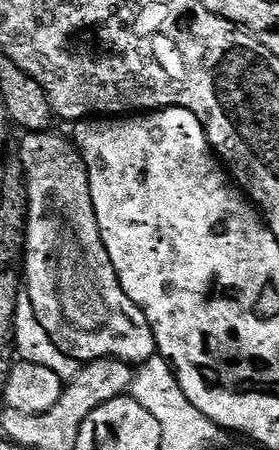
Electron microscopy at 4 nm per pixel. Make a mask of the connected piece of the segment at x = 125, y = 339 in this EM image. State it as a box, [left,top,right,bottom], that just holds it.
[19,130,158,365]

